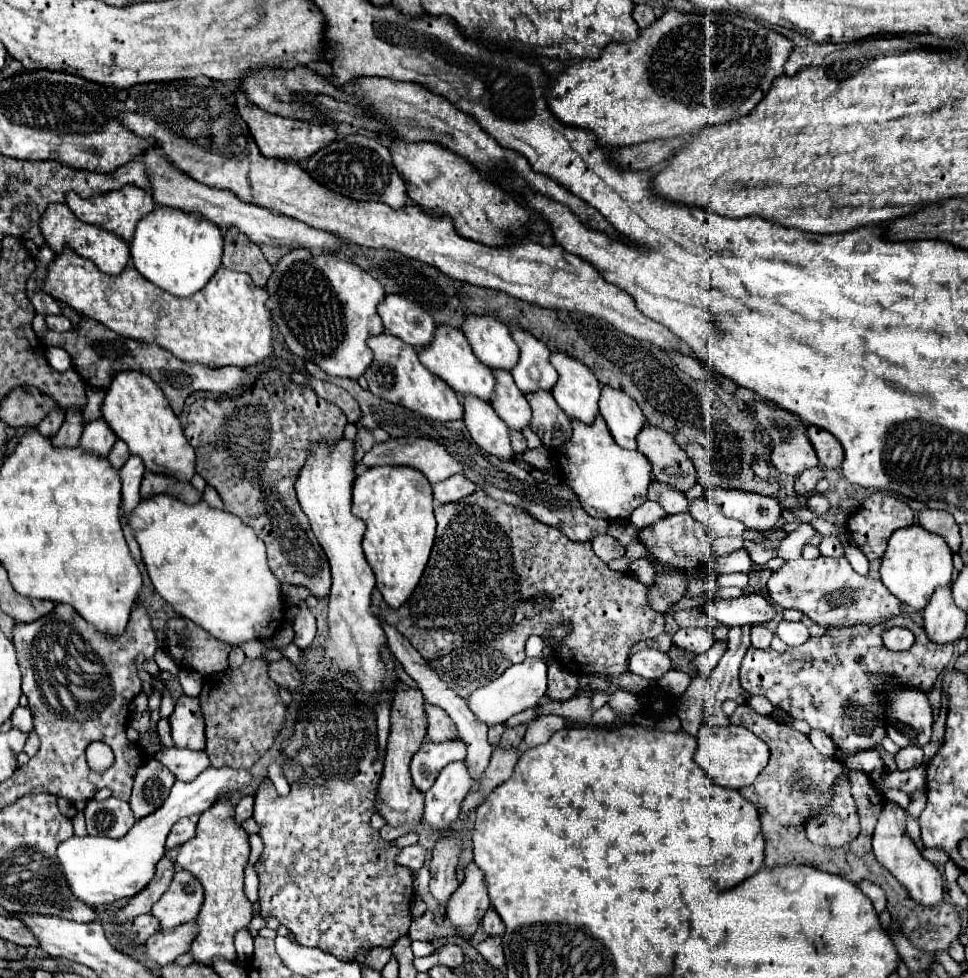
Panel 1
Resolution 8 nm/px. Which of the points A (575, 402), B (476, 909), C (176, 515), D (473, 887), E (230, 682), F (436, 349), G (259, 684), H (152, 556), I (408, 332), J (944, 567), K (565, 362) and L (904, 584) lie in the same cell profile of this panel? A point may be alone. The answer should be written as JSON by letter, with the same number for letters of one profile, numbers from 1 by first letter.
{"A":1,"B":2,"C":3,"D":2,"E":4,"F":5,"G":4,"H":3,"I":6,"J":7,"K":1,"L":7}

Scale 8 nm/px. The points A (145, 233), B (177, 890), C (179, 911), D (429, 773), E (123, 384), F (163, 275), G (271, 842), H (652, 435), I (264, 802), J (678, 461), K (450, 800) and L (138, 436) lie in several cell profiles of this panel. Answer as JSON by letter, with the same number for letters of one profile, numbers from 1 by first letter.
{"A":1,"B":2,"C":2,"D":3,"E":4,"F":1,"G":5,"H":6,"I":5,"J":6,"K":7,"L":4}

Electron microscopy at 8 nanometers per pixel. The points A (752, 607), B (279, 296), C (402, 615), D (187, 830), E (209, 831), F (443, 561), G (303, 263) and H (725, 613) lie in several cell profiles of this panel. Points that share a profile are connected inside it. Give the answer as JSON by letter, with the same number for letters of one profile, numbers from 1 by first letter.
{"A":1,"B":2,"C":3,"D":4,"E":5,"F":3,"G":2,"H":1}

